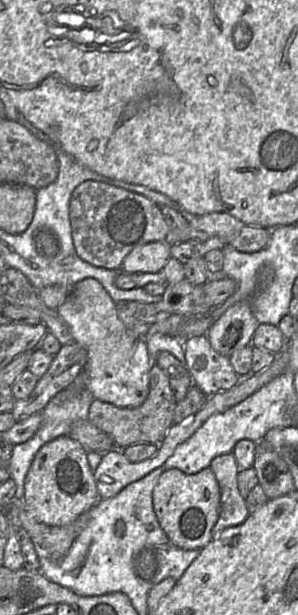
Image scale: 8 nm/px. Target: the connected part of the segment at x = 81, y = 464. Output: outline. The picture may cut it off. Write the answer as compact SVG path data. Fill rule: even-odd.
M69 436L47 442L36 453L25 478L23 502L26 512L43 524L69 524L99 500L93 473L87 460L87 451L81 444Z

